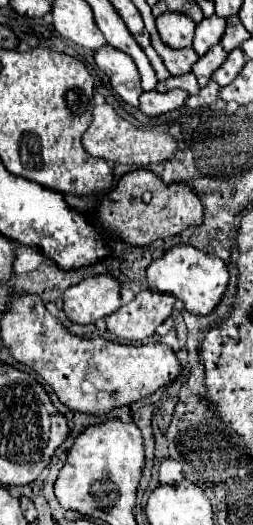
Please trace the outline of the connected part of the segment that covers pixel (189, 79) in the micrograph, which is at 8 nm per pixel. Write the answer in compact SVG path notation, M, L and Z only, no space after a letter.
M193 72L183 74L183 76L169 76L165 82L157 84L159 92L167 92L167 90L173 90L173 88L183 88L189 94L197 94L199 92L199 84L197 84L197 78L195 78Z

